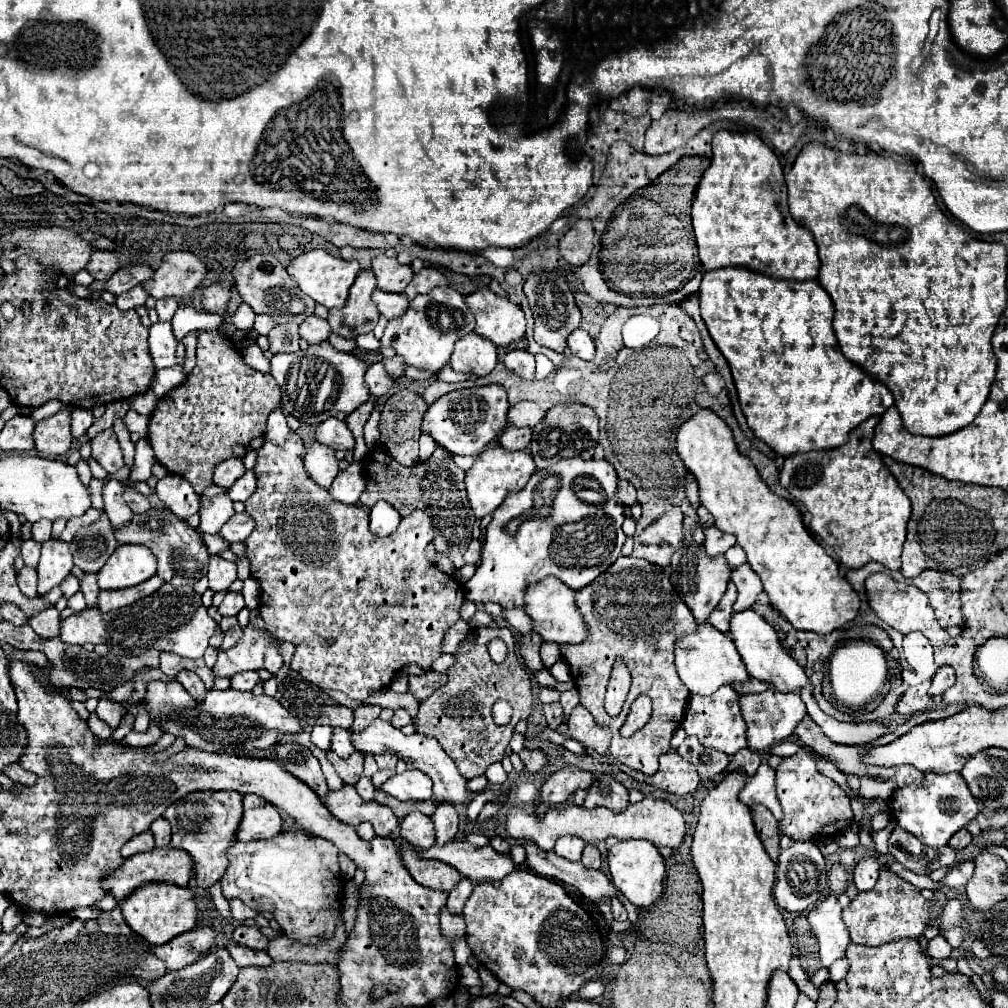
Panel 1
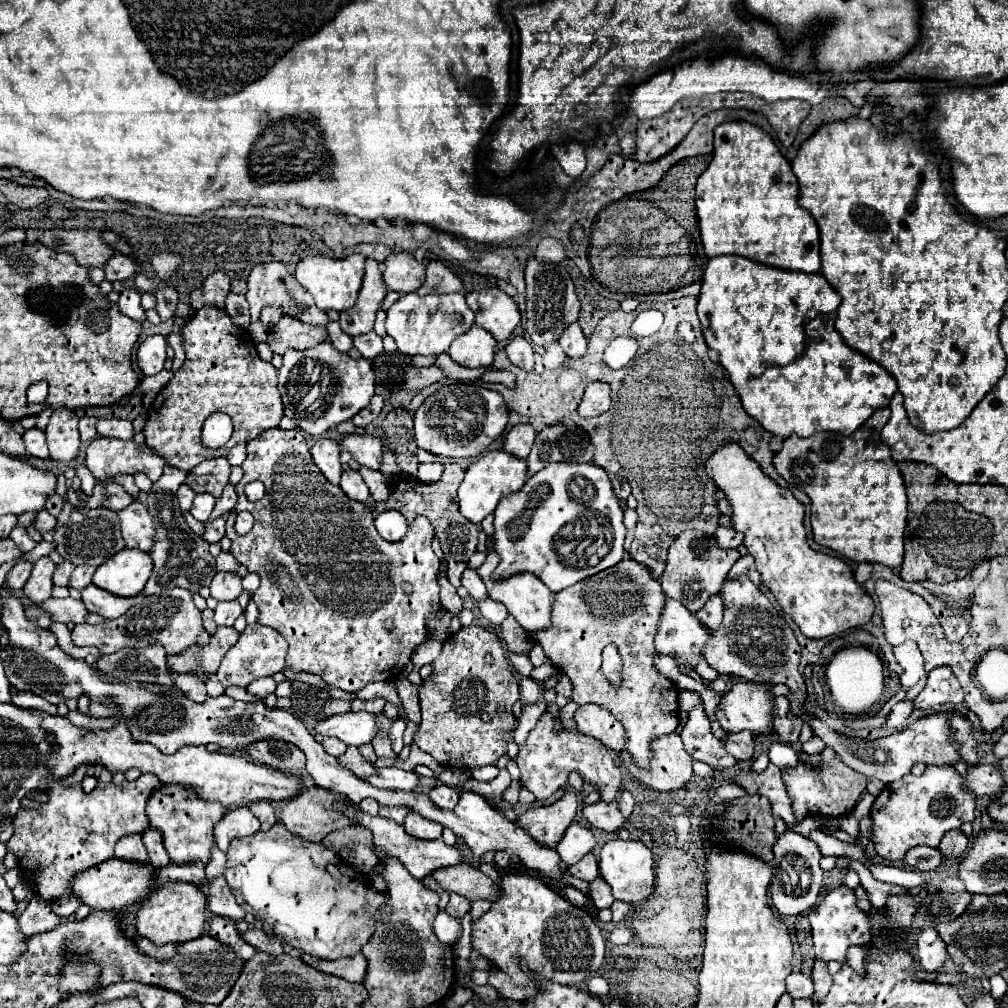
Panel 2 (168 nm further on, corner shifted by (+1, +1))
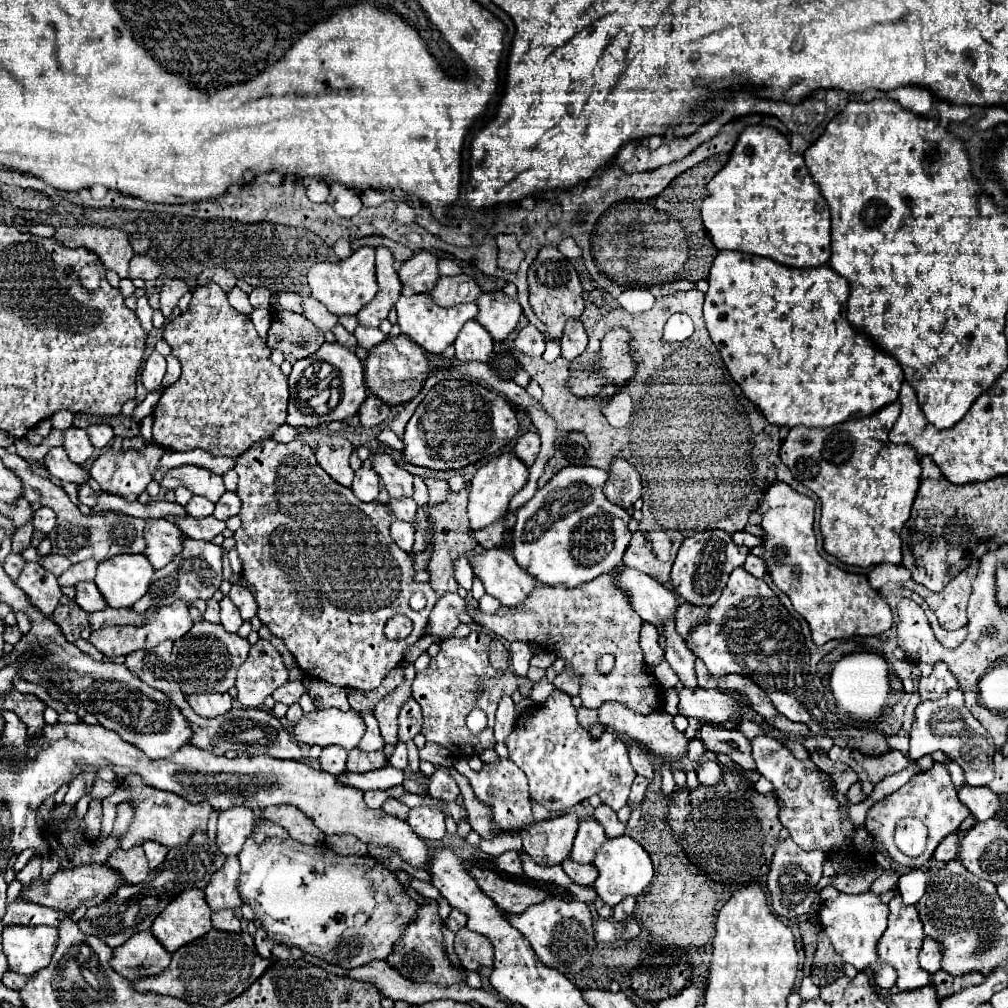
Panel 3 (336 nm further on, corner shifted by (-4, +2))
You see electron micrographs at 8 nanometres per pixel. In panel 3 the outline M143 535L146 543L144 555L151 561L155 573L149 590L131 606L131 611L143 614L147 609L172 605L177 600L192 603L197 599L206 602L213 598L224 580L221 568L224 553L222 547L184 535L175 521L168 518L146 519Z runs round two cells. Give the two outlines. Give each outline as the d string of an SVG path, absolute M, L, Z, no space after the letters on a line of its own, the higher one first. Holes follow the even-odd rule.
M146 519L143 532L146 543L144 555L155 570L168 565L181 552L183 534L173 519Z
M182 535L182 549L176 557L165 565L162 569L155 570L149 590L139 601L131 606L131 611L139 614L153 607L172 605L177 600L195 602L203 599L205 602L213 598L213 594L219 590L222 575L222 547L210 541L192 539L192 537Z

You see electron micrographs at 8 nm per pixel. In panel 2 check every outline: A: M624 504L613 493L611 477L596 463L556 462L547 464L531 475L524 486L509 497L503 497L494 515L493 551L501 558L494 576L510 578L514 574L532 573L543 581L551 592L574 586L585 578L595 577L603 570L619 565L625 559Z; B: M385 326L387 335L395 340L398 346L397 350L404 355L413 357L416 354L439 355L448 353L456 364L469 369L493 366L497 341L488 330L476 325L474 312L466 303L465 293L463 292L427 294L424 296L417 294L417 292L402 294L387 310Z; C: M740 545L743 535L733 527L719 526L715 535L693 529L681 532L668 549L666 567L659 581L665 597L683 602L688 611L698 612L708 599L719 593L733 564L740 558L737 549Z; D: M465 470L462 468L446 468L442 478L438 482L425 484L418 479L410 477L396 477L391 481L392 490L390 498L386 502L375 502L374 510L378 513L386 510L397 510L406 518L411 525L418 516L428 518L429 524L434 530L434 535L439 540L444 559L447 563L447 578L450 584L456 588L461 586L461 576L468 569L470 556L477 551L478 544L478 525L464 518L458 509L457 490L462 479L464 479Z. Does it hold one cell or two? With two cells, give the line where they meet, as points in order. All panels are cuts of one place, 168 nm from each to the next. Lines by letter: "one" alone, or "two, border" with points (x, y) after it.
A: one
B: two, border (474, 322), (466, 331), (458, 335), (451, 342), (446, 350), (447, 352)
C: two, border (715, 535), (715, 542), (719, 547), (736, 549)
D: one

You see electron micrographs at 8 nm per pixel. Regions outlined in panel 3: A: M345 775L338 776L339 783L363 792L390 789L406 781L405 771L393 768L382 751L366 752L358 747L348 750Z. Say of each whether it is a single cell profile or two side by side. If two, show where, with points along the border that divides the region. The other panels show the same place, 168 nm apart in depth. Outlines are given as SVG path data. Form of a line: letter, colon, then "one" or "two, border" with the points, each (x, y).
A: two, border (387, 764), (364, 772), (347, 771)

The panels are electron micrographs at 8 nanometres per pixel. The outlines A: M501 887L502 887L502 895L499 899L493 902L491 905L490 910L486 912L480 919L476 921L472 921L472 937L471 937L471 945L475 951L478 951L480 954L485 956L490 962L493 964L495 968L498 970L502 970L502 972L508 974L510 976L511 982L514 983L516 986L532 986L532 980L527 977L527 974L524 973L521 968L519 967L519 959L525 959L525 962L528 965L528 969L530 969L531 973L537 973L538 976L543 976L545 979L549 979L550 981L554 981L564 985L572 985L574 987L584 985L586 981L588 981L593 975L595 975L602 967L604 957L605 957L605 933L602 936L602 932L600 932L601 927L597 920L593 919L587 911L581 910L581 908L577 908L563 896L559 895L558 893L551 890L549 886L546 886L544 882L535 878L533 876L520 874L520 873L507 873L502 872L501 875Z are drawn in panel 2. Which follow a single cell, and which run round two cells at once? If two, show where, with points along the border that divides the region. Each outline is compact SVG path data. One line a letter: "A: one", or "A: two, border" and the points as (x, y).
A: one

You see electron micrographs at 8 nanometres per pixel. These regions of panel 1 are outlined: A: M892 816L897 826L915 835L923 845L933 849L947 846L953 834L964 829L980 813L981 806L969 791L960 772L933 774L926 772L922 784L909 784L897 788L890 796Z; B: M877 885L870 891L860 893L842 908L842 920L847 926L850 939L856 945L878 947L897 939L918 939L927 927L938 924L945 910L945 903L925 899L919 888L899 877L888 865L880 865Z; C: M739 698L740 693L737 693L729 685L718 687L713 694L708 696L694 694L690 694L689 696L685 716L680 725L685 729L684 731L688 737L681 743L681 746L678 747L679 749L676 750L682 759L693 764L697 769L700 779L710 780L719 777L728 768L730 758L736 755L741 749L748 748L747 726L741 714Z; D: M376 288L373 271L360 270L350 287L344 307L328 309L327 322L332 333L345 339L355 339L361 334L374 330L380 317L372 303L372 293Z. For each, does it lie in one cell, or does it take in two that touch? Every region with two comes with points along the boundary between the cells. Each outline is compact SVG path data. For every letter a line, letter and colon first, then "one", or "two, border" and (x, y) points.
A: one
B: one
C: two, border (688, 736), (693, 736), (705, 746), (716, 748), (730, 757)
D: one

